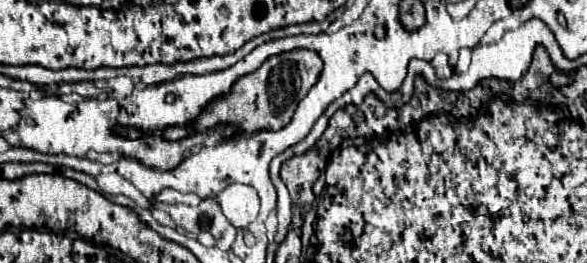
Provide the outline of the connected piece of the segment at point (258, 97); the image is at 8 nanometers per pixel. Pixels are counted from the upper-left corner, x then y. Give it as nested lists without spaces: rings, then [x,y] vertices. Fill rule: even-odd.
[[[294,49],[294,51],[274,55],[266,59],[254,73],[242,75],[232,85],[232,91],[212,99],[208,107],[196,117],[194,125],[164,129],[164,139],[178,141],[192,133],[202,133],[220,125],[234,125],[238,131],[244,131],[244,133],[278,131],[292,121],[292,115],[298,103],[306,97],[310,87],[318,81],[320,73],[322,73],[322,59],[314,51]]]

